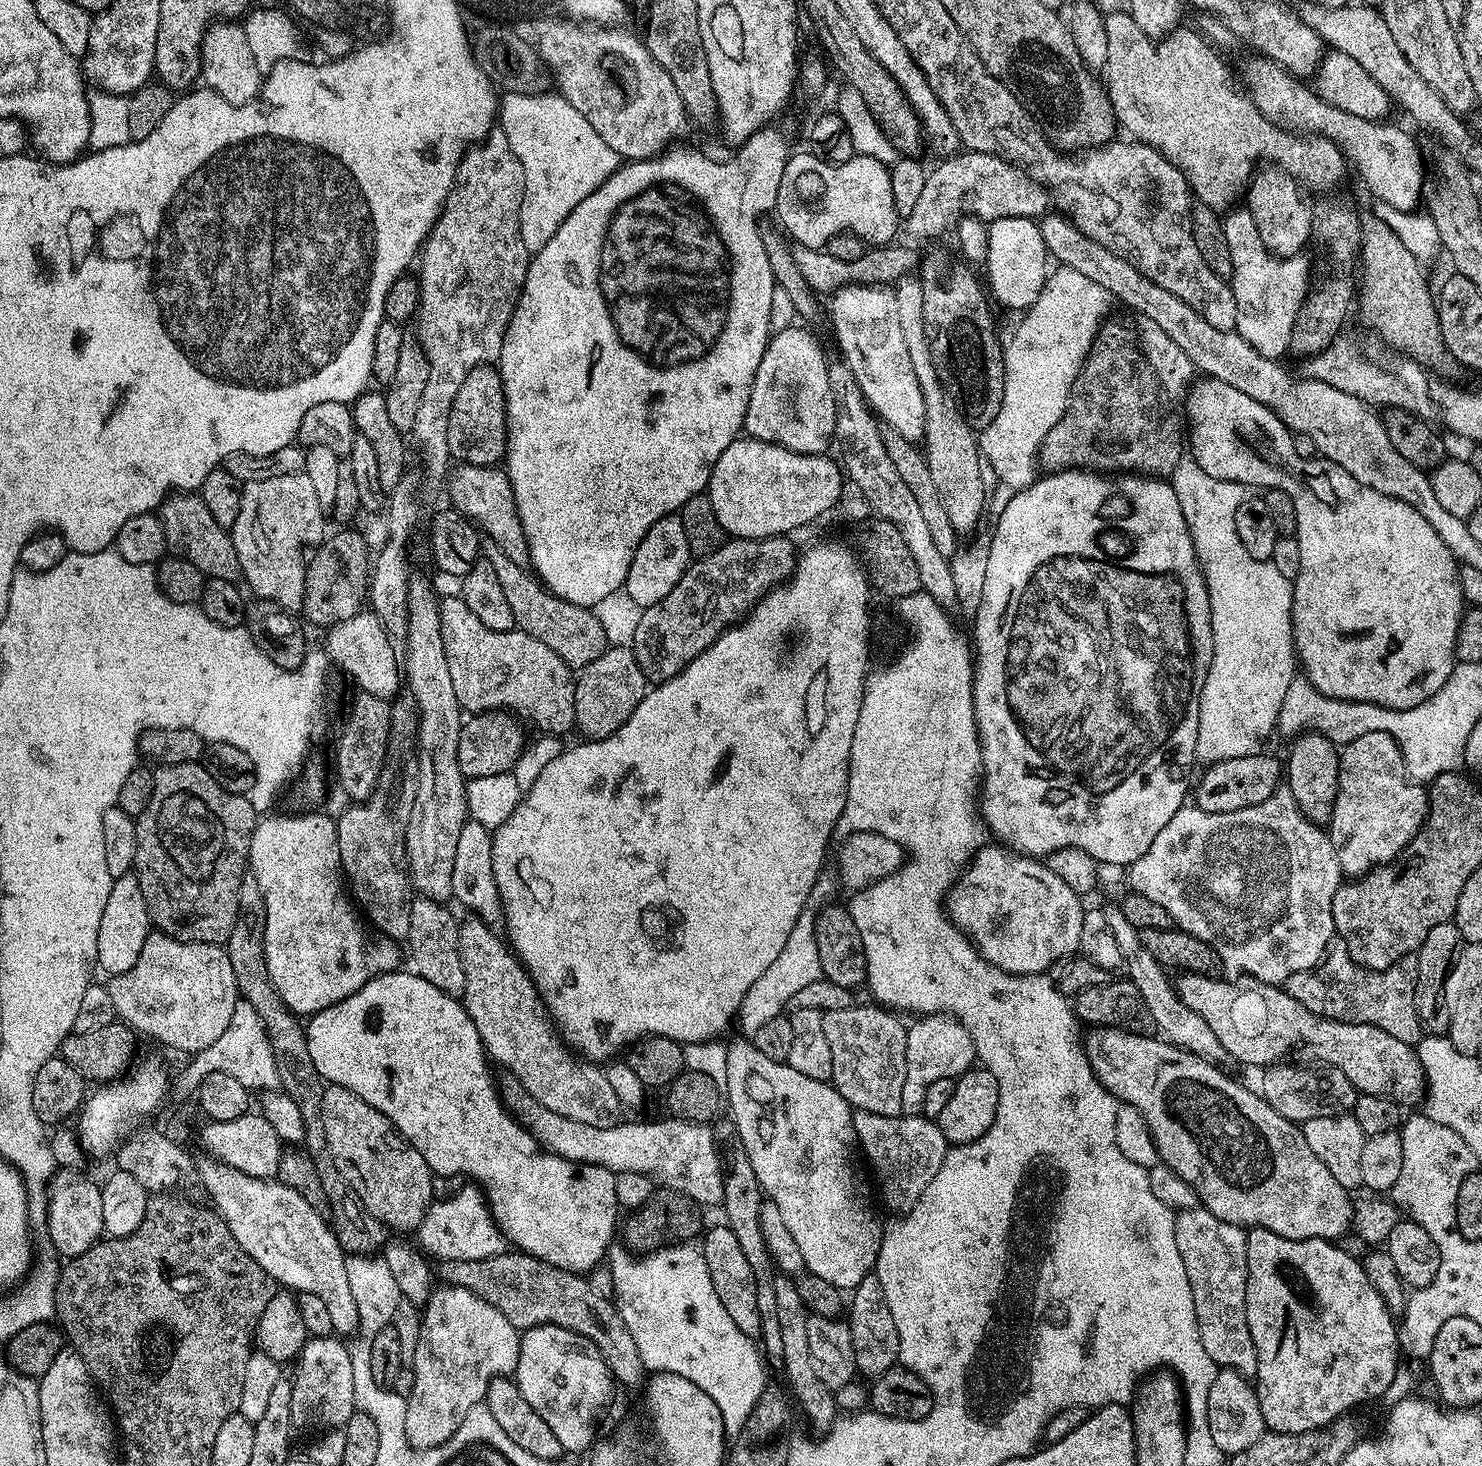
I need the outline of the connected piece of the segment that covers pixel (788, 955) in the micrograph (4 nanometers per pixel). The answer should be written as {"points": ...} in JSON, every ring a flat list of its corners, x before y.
{"points":[[804,911,798,918,798,922,794,922,794,930,790,930,790,938,786,938,786,946,782,946,778,958,774,958,774,962,770,962,770,967,763,972,762,978,758,978,758,982,754,982,754,986,750,986,750,990,746,990,746,998,742,998,742,1006,738,1013,738,1025,740,1024,740,1028,745,1034,757,1032,763,1023,770,1022,770,1018,781,1015,788,1008,790,998,794,998,794,994,798,994,798,990,810,986,810,982,821,980,822,973,818,962,818,942,816,941,816,917,815,911]]}

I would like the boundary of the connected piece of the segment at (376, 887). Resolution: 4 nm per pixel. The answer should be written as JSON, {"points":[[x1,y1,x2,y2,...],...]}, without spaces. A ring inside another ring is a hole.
{"points":[[411,699,399,700,395,701,397,704,391,705,392,729,388,739,388,753,376,788,368,800,352,802,338,816,336,833,340,866,355,903,362,912,364,907,363,915,370,924,372,919,371,927,379,935,404,942,410,934,410,881,406,871,404,839,416,797,418,762,414,745,420,718,417,705]]}

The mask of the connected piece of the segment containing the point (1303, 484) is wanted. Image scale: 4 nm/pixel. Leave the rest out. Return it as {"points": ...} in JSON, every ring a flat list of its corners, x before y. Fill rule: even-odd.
{"points":[[1211,378,1197,379,1186,397,1187,404,1188,416,1192,419,1190,456,1191,459,1198,462,1198,466,1202,466,1202,470,1206,470,1206,474,1214,474,1214,478,1232,480,1235,484,1245,486,1251,486,1255,482,1256,476,1260,480,1264,480,1268,476,1268,482,1266,482,1268,488,1281,488,1286,490,1286,494,1290,494,1290,498,1294,498,1294,510,1298,514,1298,526,1294,533,1294,539,1298,542,1302,562,1300,563,1300,573,1296,575,1292,590,1292,633,1296,639,1296,655,1303,675,1307,676,1308,680,1322,694,1339,700,1377,704,1383,708,1393,708,1395,712,1418,706,1430,699,1438,690,1442,690,1442,686,1450,678,1452,669,1458,663,1456,639,1466,605,1460,585,1458,561,1452,557,1450,550,1446,550,1446,542,1442,542,1442,538,1438,538,1434,526,1430,526,1430,522,1426,522,1426,518,1422,518,1422,514,1418,514,1418,510,1414,510,1414,506,1406,506,1406,502,1402,502,1398,498,1389,498,1389,496,1378,494,1378,490,1374,490,1370,486,1362,486,1362,482,1358,482,1358,478,1345,474,1342,466,1323,458,1314,460,1298,458,1298,454,1292,452,1294,450,1293,433,1284,425,1284,421,1278,419,1265,404,1250,398,1250,394,1242,394,1242,390,1234,390,1234,386,1230,386,1226,382],[1256,452,1276,452,1272,456,1272,464,1276,468,1272,468,1268,472,1267,462,1256,460]]}

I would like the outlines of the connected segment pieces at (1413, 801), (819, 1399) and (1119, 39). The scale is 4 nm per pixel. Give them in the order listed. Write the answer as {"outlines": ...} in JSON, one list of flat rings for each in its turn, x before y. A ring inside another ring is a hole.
{"outlines":[[[1362,734,1362,738,1354,738,1354,742,1343,745,1339,753,1340,765,1344,767,1344,780,1338,778,1336,797,1340,804,1334,802,1332,818,1326,825,1326,831,1332,839,1332,845,1336,847,1341,873,1345,877,1355,878,1365,876,1371,868,1395,860,1404,847,1416,837,1424,824,1424,819,1428,817,1428,793,1419,783,1413,782,1406,775,1404,756,1395,738,1390,734]],[[783,1274,774,1275,774,1299,778,1305,778,1326,782,1329,782,1358,784,1366,782,1375,788,1379,788,1386,792,1390,792,1396,796,1399,798,1407,804,1411,806,1419,812,1423,816,1434,827,1433,835,1422,838,1409,833,1389,822,1386,818,1373,814,1371,814,1362,810,1360,810,1342,806,1335,809,1311,802,1302,796,1289,796,1280]],[[1127,11,1107,13,1104,16,1104,29,1108,43,1106,95,1112,103,1117,125,1132,135,1129,137,1158,149,1167,160,1177,164,1187,176,1195,199,1203,207,1221,214,1227,213,1233,203,1231,200,1239,192,1241,195,1261,162,1271,162,1275,167,1284,169,1295,176,1305,189,1324,192,1320,194,1331,193,1336,190,1331,188,1343,182,1346,157,1336,143,1324,136,1297,134,1279,124,1272,124,1256,109,1247,91,1237,81,1237,85,1232,81,1232,72,1220,57,1223,55,1199,31,1192,29,1191,32,1187,26,1181,26,1170,35,1155,40,1136,25]]]}

